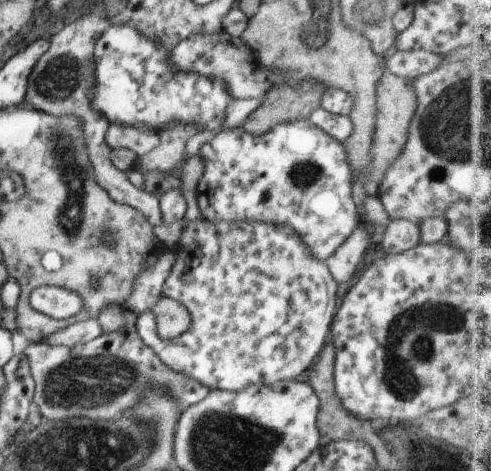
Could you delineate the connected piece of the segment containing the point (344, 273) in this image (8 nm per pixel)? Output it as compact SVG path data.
M359 225L336 250L332 256L326 258L325 264L337 285L349 282L357 277L364 266L364 256L370 246L370 232L363 225Z

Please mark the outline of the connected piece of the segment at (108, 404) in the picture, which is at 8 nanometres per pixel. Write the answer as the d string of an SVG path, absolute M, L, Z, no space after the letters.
M168 249L162 263L150 266L136 276L130 290L132 294L126 298L126 306L121 307L124 316L122 330L103 334L91 342L72 347L33 341L22 351L29 360L35 382L33 401L40 408L43 418L53 421L78 417L95 421L130 418L131 408L137 405L139 394L154 383L168 387L182 409L206 398L211 391L206 385L201 385L186 373L166 366L138 336L138 316L150 311L160 300L164 280L170 276L178 254L179 250Z

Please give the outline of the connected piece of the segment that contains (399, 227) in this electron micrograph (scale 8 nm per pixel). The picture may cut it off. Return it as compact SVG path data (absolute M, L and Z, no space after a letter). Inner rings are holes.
M410 219L391 220L382 238L382 248L387 255L400 254L420 244L420 226Z

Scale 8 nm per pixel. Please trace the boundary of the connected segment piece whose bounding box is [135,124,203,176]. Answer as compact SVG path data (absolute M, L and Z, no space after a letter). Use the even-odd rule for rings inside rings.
M174 124L174 128L162 128L157 132L160 136L160 144L151 152L137 156L135 168L140 173L142 170L170 173L170 170L176 170L176 166L180 164L179 172L175 176L182 174L182 168L185 166L186 142L198 132L203 132L202 128L186 126L186 124Z

